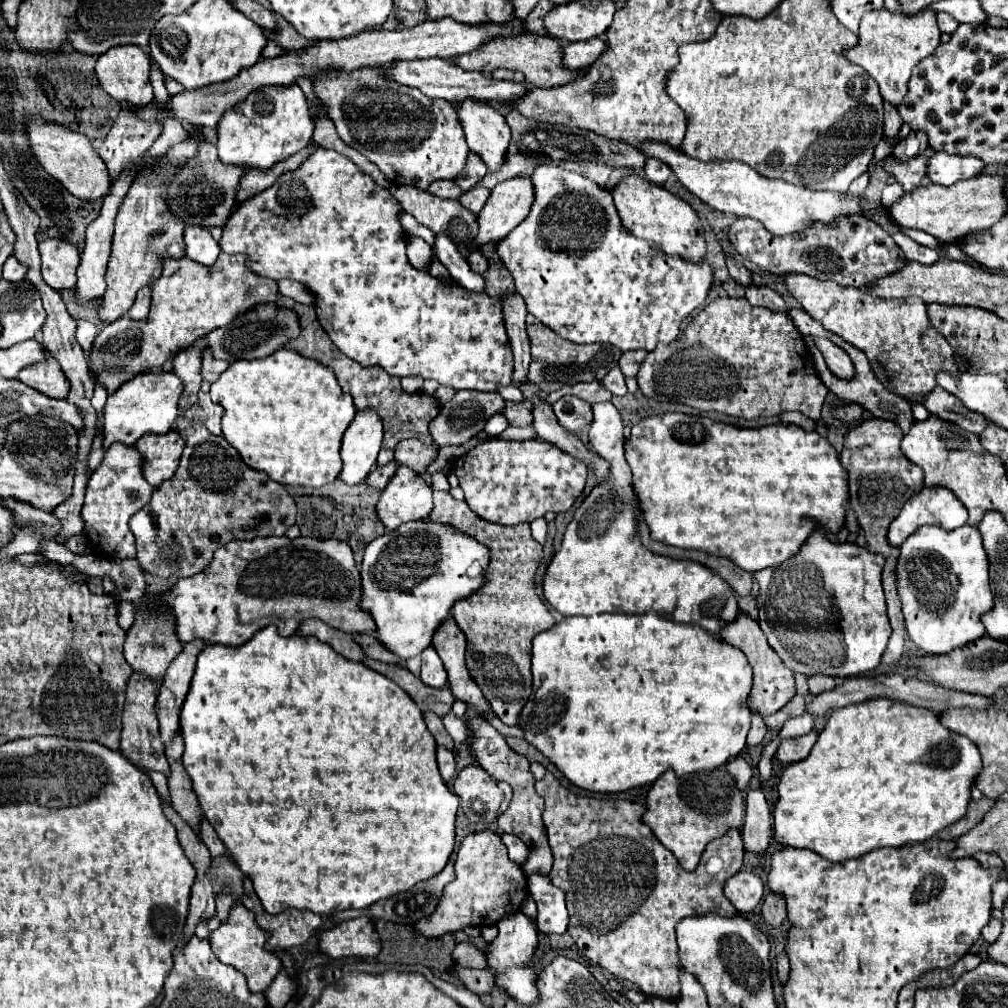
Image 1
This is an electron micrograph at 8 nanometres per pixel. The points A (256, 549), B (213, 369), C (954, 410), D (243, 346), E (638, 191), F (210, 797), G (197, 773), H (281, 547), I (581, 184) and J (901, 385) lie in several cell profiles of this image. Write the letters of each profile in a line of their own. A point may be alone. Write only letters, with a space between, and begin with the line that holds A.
A H
B
C
D
E
F G
I
J

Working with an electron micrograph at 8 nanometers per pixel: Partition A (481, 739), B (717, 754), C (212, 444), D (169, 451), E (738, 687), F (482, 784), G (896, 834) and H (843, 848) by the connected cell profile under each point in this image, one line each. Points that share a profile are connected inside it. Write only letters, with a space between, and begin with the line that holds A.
A
B E
C
D
F
G H

